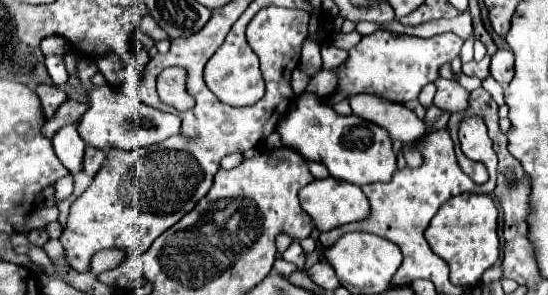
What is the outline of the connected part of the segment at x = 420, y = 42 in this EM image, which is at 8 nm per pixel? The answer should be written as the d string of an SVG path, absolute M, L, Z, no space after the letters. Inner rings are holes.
M377 30L369 36L363 36L355 48L351 48L349 58L335 68L339 78L337 88L331 96L325 96L323 102L333 106L351 94L373 94L377 98L405 104L415 100L425 84L437 78L437 70L443 62L451 62L463 46L463 40L453 32L443 32L433 38L419 38L407 34L395 34L389 30Z

